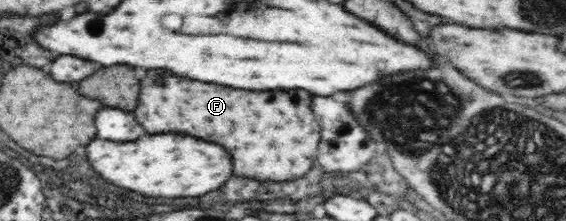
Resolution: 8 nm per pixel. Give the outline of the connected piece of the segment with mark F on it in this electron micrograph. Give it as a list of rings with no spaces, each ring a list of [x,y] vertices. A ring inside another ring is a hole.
[[[149,70],[145,78],[141,78],[141,98],[135,108],[137,122],[149,132],[185,132],[207,142],[217,142],[227,148],[233,160],[233,172],[239,176],[255,178],[255,180],[295,180],[307,174],[315,162],[320,149],[321,127],[311,110],[313,96],[305,90],[233,90],[229,86],[219,84],[203,84],[189,82],[187,78],[177,78],[167,70]]]

